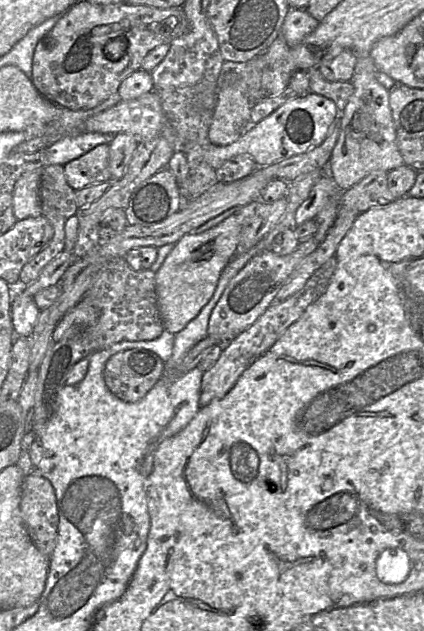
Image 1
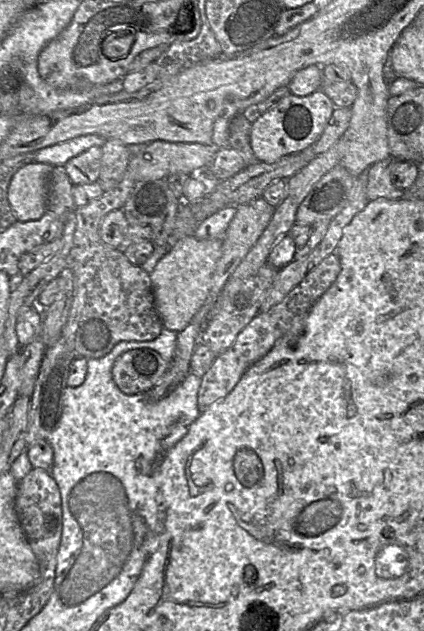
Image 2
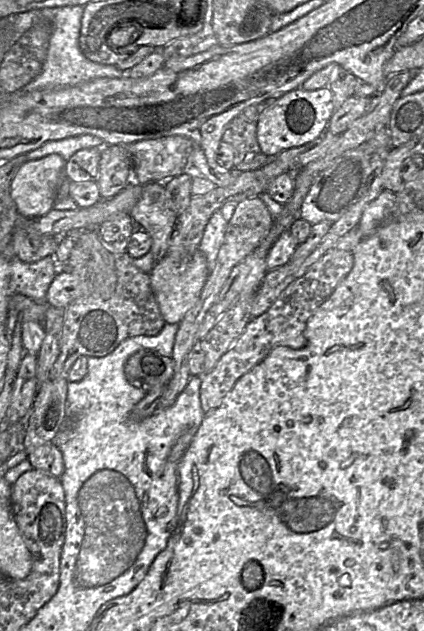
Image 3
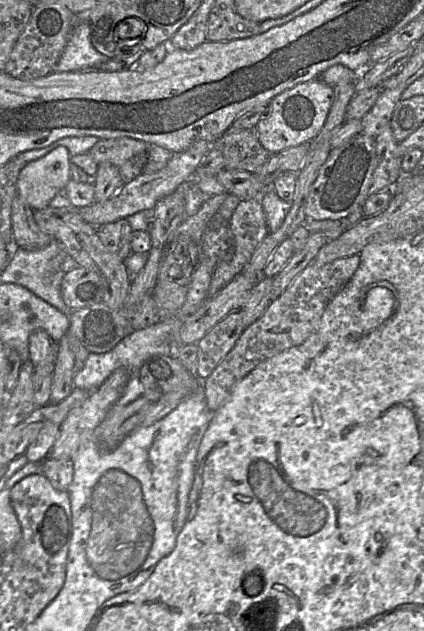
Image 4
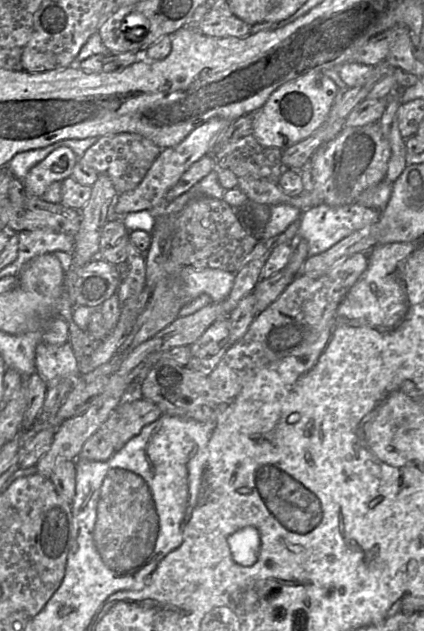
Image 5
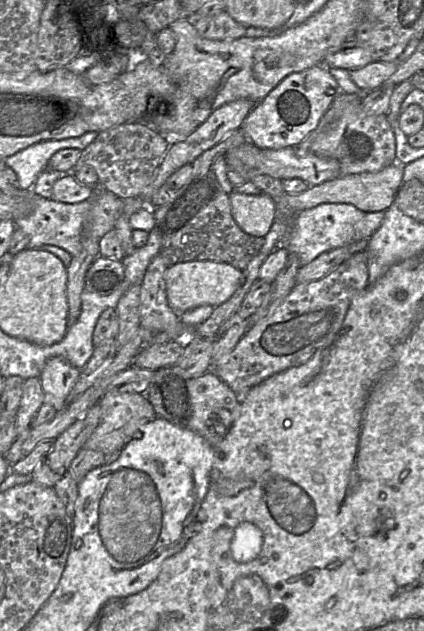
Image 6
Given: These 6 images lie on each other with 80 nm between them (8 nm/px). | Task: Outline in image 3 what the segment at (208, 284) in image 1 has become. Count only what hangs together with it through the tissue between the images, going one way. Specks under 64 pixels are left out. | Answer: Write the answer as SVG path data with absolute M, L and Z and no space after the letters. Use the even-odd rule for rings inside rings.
M197 250L190 260L166 255L155 264L149 274L151 287L165 323L179 324L197 303L208 279L209 269L205 256Z

